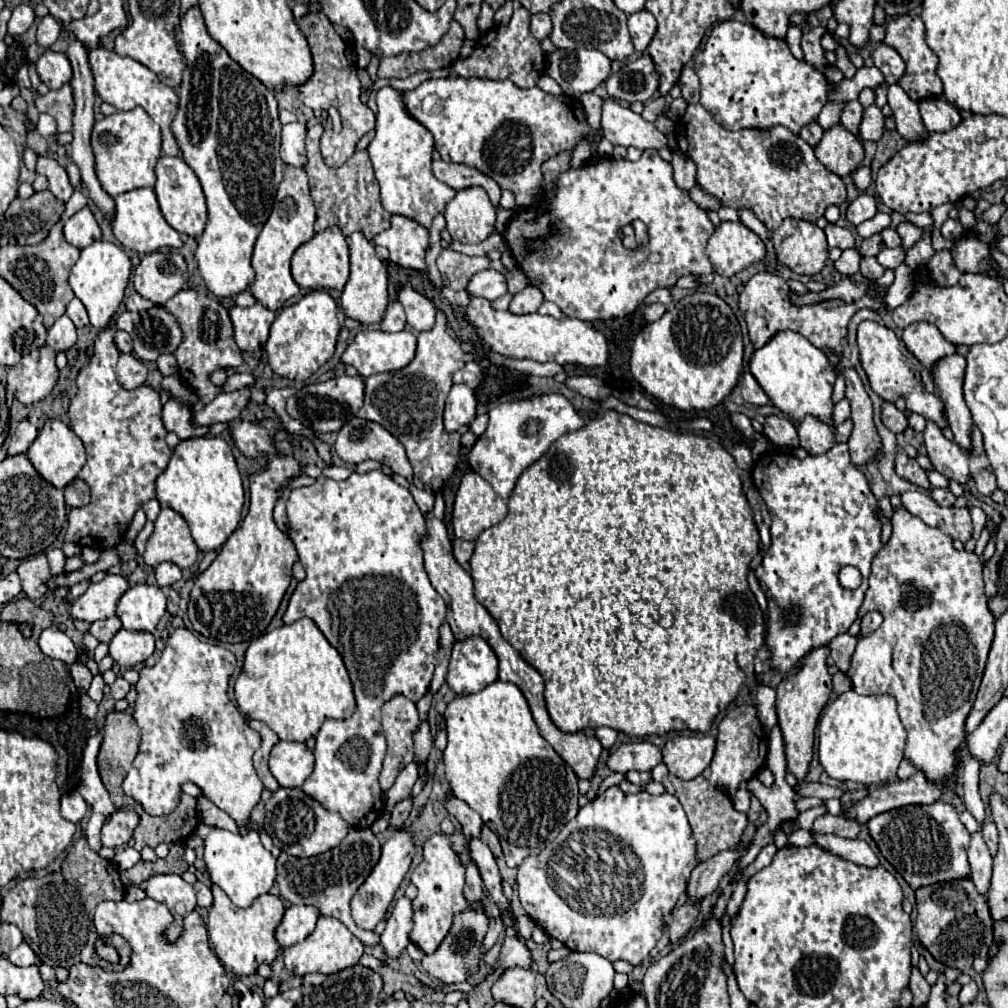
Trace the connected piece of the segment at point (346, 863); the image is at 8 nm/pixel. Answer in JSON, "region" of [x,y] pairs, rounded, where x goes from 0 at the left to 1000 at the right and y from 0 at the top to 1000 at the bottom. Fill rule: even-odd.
{"region":[[[347,822],[347,826],[339,832],[339,836],[319,848],[313,850],[288,850],[284,846],[278,846],[276,850],[276,870],[274,876],[278,880],[280,890],[284,890],[290,898],[315,898],[317,906],[321,910],[333,910],[339,914],[363,939],[373,939],[377,934],[377,928],[371,924],[355,922],[349,916],[347,910],[347,894],[355,880],[363,874],[363,870],[369,866],[377,852],[377,834],[369,826],[369,822]]]}

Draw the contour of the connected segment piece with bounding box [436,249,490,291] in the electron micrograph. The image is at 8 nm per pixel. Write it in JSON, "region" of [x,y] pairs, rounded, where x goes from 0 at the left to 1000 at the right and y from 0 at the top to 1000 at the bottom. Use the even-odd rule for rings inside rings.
{"region":[[[438,247],[433,261],[438,271],[440,283],[444,283],[450,289],[458,289],[458,287],[462,287],[462,283],[470,271],[484,267],[486,257],[484,255],[464,255],[464,253],[452,251],[448,247]]]}

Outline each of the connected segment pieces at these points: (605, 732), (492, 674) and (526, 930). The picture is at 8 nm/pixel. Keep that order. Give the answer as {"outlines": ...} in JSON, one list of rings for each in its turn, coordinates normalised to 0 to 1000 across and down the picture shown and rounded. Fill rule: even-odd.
{"outlines":[[[[593,721],[593,723],[591,723],[591,731],[593,731],[593,735],[597,737],[599,743],[605,743],[605,741],[609,739],[611,729],[613,729],[613,727],[611,727],[609,723],[605,723],[605,721]]],[[[476,632],[452,636],[444,660],[444,680],[452,689],[474,688],[494,674],[494,654]]],[[[514,908],[514,922],[516,922],[516,928],[520,932],[526,932],[528,930],[528,922],[530,922],[530,914],[524,910],[524,908]]]]}

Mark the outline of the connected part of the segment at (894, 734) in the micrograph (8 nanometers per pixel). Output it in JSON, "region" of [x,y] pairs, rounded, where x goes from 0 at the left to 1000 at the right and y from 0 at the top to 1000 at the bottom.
{"region":[[[845,684],[831,689],[812,715],[812,735],[813,759],[829,775],[869,779],[889,773],[899,735],[889,693],[885,689],[851,689]]]}

